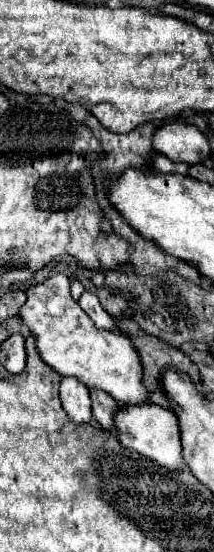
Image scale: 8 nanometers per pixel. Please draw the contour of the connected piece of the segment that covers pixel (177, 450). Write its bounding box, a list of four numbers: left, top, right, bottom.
[116,404,184,472]

